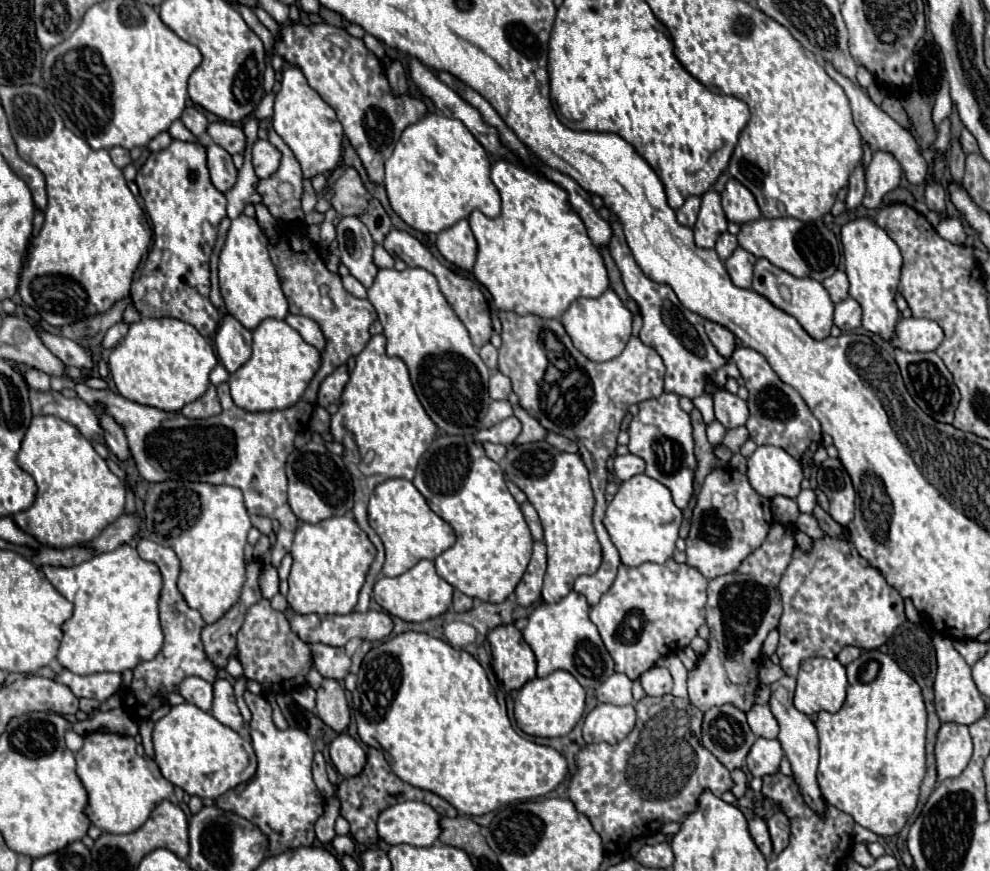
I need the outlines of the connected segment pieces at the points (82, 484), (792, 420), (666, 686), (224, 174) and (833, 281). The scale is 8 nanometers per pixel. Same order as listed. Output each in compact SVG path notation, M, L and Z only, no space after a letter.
M35 416L21 442L19 466L37 482L37 498L31 508L17 512L15 524L49 548L81 546L97 538L125 510L125 488L93 450L83 434L55 416Z
M737 346L731 354L731 360L737 364L737 368L745 380L745 388L749 390L747 404L749 404L751 416L749 416L749 422L745 424L745 428L749 430L751 440L755 440L759 446L769 444L769 446L783 448L803 468L813 466L813 454L815 454L817 446L821 444L821 426L819 426L819 420L811 414L805 400L801 398L801 394L795 388L781 382L779 376L767 364L767 360L751 348Z
M659 666L643 672L639 676L639 682L647 696L663 696L663 694L669 694L673 688L673 678L671 678L669 670L659 668Z
M207 146L207 168L213 186L221 192L227 192L237 180L237 168L233 166L231 154L225 152L221 146Z
M837 270L833 276L825 278L823 286L829 292L831 302L835 302L835 304L849 298L849 280L847 280L847 274L841 270Z

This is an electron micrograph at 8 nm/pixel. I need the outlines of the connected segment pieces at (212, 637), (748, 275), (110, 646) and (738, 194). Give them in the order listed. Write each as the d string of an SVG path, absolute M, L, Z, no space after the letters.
M251 560L247 564L247 580L245 580L245 586L243 586L243 592L241 592L237 604L223 618L205 626L201 632L205 652L219 668L225 668L227 658L231 654L237 654L235 634L241 628L249 606L261 600L261 592L259 592L259 584L257 584L259 572L261 572L261 564L257 560Z
M737 248L731 258L725 260L725 268L733 280L735 286L739 288L751 288L751 280L753 280L753 266L755 266L757 258L753 254L749 254L743 248Z
M129 544L113 552L95 554L79 566L41 566L41 572L75 606L73 616L63 624L63 640L57 654L63 668L73 674L123 672L133 670L141 660L155 658L161 650L163 632L157 612L161 572L153 562L139 558Z
M735 178L727 180L725 190L721 194L721 202L723 202L723 210L729 222L735 222L741 226L741 224L761 218L761 212L753 194Z

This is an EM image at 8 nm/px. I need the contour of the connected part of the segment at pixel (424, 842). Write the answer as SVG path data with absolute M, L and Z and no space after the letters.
M401 802L379 814L377 832L387 844L431 846L441 832L439 814L423 802Z

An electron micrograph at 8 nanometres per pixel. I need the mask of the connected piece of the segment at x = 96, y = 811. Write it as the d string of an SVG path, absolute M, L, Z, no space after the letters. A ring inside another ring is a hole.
M93 732L85 736L83 748L75 754L77 776L89 794L85 814L93 826L111 834L129 834L145 824L151 810L165 798L173 796L173 784L163 778L151 758L137 754L131 736ZM125 794L125 802L119 802Z

